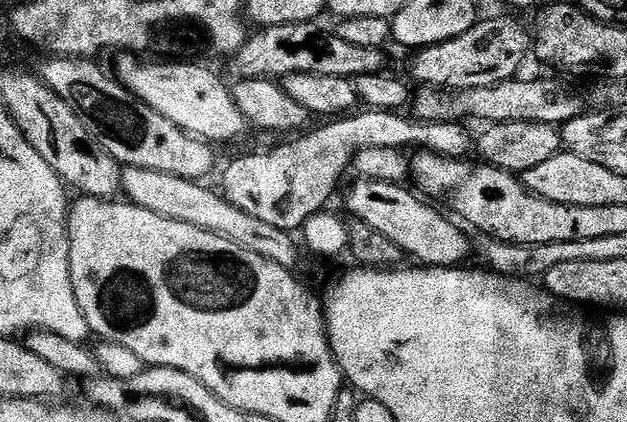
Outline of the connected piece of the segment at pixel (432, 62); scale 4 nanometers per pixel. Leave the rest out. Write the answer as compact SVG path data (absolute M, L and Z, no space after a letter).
M487 17L480 18L479 22L473 25L473 29L469 29L469 33L461 33L461 37L456 39L450 39L444 43L438 43L432 47L420 47L414 52L415 55L411 59L411 75L419 82L419 85L423 87L438 87L440 89L450 89L452 92L456 91L468 91L469 89L481 89L482 87L492 87L498 83L503 83L506 79L514 79L520 74L519 71L523 67L523 62L526 61L527 55L529 59L529 52L533 47L533 35L530 30L527 31L518 23L515 19L487 19Z

